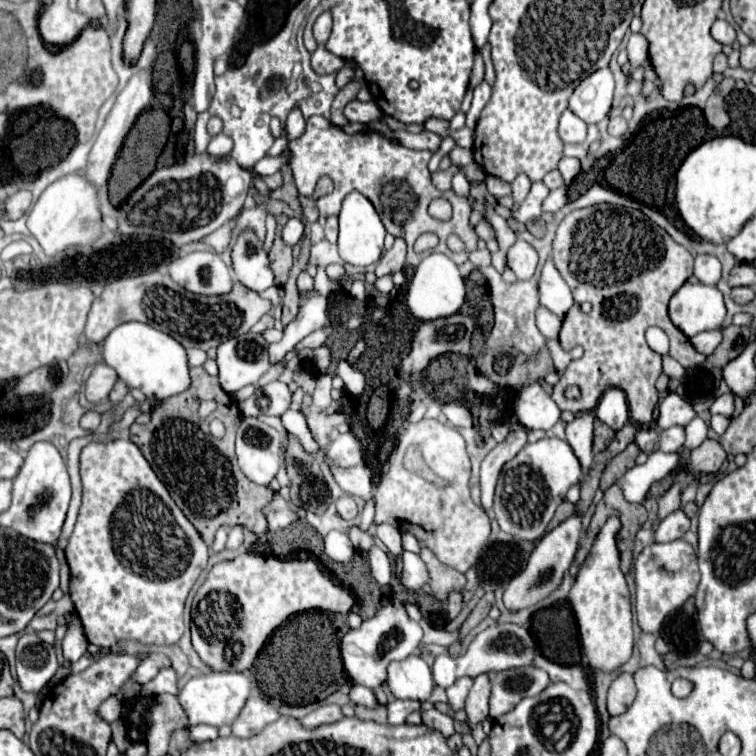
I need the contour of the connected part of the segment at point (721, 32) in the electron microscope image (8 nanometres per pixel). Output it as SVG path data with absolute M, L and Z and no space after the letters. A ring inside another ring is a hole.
M718 19L712 25L712 37L716 41L720 41L722 45L732 45L736 41L736 31L734 31L734 27L726 19Z

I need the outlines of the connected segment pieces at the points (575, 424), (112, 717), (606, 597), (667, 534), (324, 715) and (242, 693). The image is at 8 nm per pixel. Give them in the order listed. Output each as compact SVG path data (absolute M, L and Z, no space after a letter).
M580 413L572 423L566 425L566 441L572 447L574 455L580 461L582 473L588 475L592 469L592 423L594 423L594 413Z
M108 697L102 705L100 705L100 717L108 723L116 721L120 717L120 709L122 709L122 703L116 699L116 697Z
M610 517L604 523L592 545L590 555L582 563L580 573L570 589L570 605L578 621L584 659L592 671L602 671L602 673L612 673L620 669L630 659L634 647L630 593L628 593L626 577L620 571L620 557L614 541L618 529L620 529L618 517Z
M678 509L660 521L658 531L656 531L656 541L666 543L666 541L680 539L680 537L684 537L684 533L688 529L690 529L690 517L682 509Z
M324 705L312 713L308 713L306 717L300 719L300 723L306 727L306 729L314 729L314 727L320 727L320 725L328 725L328 723L336 723L342 719L342 711L340 711L340 705Z
M212 671L208 675L190 679L184 685L184 689L178 693L178 699L188 715L190 725L206 723L206 725L220 727L220 725L230 725L238 717L240 709L244 707L244 703L248 699L248 693L250 693L250 679L246 673L216 673L216 671Z

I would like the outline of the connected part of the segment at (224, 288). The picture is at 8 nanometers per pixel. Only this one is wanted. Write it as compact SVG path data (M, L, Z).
M194 251L170 265L170 277L198 295L224 295L232 289L232 273L212 251Z

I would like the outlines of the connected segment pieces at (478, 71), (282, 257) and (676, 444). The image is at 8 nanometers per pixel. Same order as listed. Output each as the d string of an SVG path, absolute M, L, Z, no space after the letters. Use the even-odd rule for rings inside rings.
M480 51L476 53L476 61L472 67L472 75L470 75L470 89L474 89L478 83L484 81L484 63L482 63L482 55Z
M280 215L276 219L278 221L278 225L276 225L276 239L274 239L274 245L272 245L270 253L268 253L270 267L274 271L274 283L278 287L282 287L286 283L288 273L290 273L290 267L292 267L292 249L288 245L284 245L284 241L280 239L280 229L284 227L286 219L288 219L286 215Z
M670 427L660 433L660 451L678 453L684 445L684 427Z

